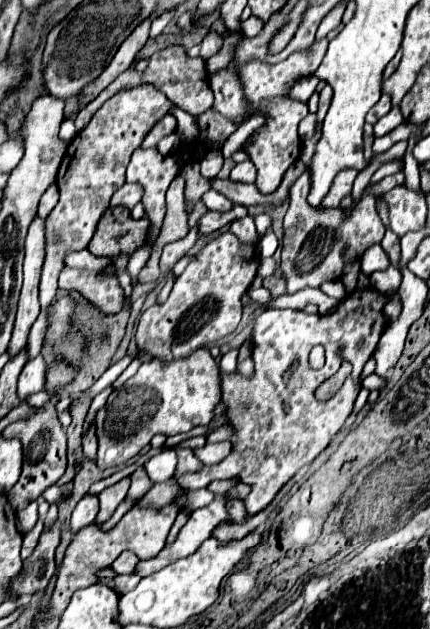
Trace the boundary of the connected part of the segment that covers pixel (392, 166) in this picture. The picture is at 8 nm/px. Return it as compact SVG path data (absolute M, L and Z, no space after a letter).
M402 159L382 165L372 176L370 184L380 181L387 174L395 174L403 170L404 162Z

